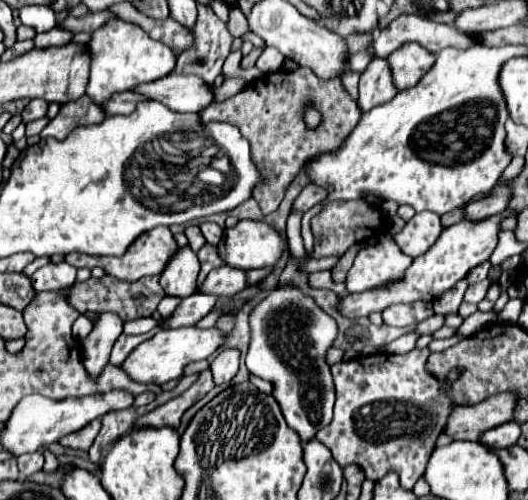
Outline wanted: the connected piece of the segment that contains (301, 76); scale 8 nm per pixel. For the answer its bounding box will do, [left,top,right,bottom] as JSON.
[198,67,360,215]

